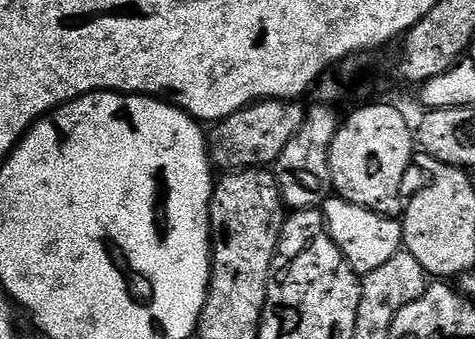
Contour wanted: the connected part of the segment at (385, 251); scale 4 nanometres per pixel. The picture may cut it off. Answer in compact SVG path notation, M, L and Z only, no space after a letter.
M339 195L325 201L323 215L335 246L339 246L343 258L353 267L358 277L364 278L368 272L379 270L383 262L391 262L391 258L395 258L395 254L402 251L400 219L380 216L370 208L364 208L355 202L347 202Z

